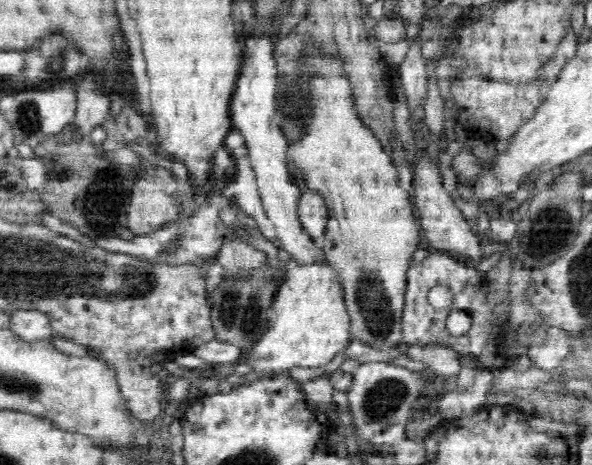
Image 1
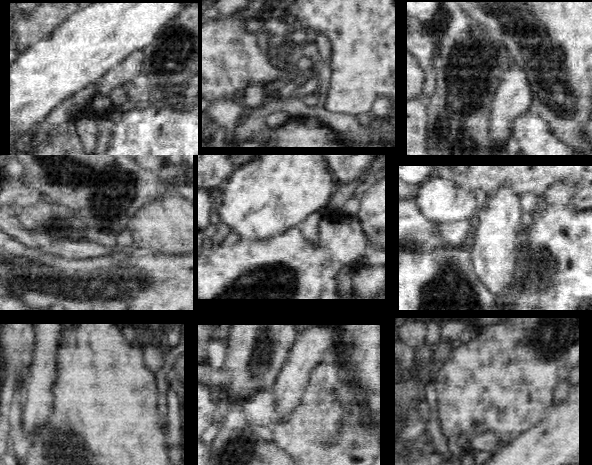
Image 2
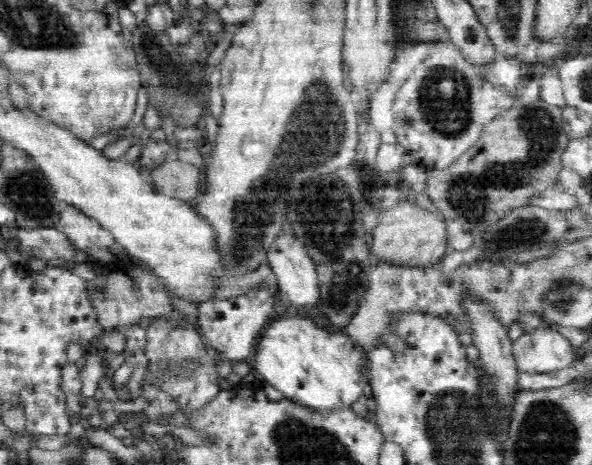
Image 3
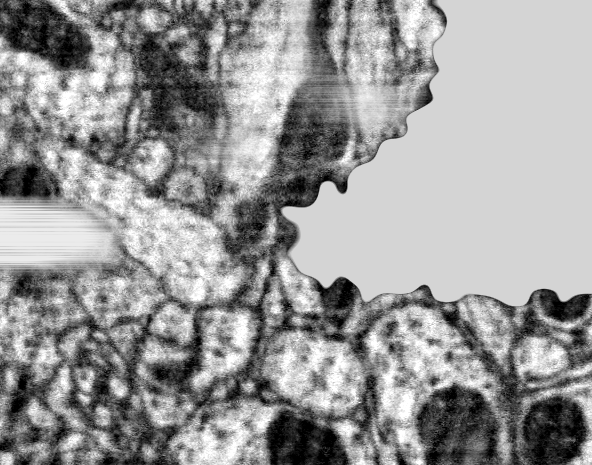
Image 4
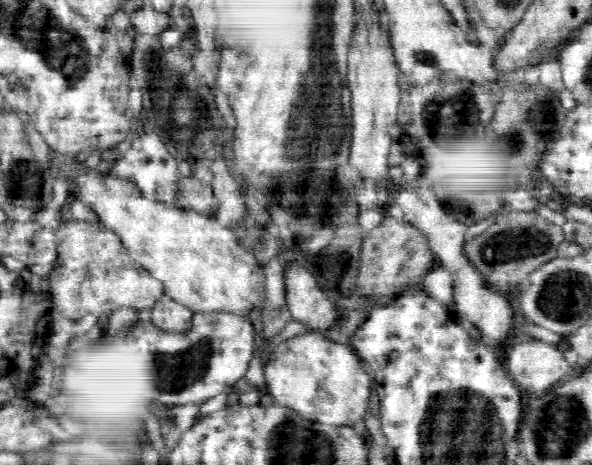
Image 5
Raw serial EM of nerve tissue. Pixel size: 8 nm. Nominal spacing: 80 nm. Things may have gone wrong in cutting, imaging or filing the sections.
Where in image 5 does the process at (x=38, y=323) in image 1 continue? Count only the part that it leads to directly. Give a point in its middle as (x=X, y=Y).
(x=534, y=366)

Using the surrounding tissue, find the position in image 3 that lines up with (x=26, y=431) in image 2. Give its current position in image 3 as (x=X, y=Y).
(x=354, y=108)

